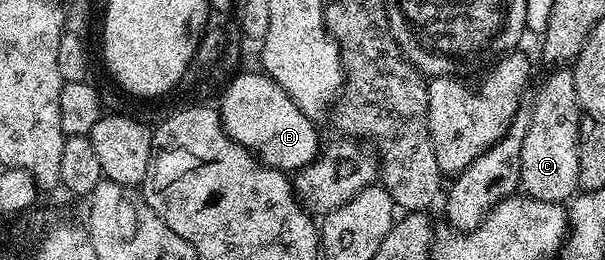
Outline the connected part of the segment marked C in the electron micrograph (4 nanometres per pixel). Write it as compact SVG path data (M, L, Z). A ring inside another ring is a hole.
M563 65L539 87L535 95L535 104L529 107L531 120L529 133L521 145L521 187L530 198L546 203L566 204L579 191L579 125L581 108L577 101L577 89L573 85L573 70Z

